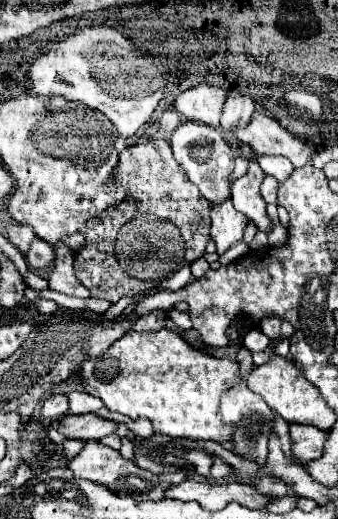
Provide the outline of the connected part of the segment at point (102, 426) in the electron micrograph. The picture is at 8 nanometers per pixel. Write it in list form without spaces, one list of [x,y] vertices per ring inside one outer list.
[[[94,413],[86,415],[66,415],[60,419],[58,429],[64,431],[66,439],[78,439],[78,441],[98,441],[104,435],[110,435],[116,431],[114,421],[106,421],[102,417],[96,417]]]

